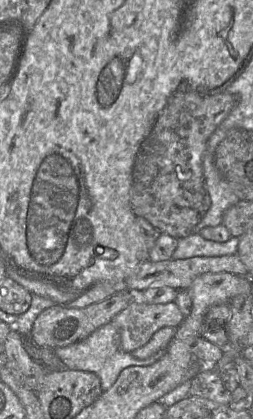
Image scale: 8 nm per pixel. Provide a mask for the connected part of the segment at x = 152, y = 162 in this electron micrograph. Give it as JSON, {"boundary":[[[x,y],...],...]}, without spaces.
{"boundary":[[[182,86],[170,97],[136,156],[132,173],[131,206],[137,217],[145,218],[161,233],[177,239],[193,232],[211,205],[203,174],[203,156],[207,142],[228,117],[236,102],[236,98],[226,91],[201,93],[187,86]]]}

